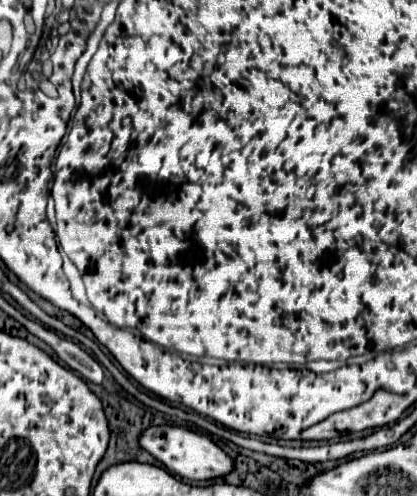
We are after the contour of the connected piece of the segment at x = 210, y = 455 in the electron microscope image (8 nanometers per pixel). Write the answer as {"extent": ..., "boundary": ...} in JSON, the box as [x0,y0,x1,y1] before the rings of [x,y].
{"extent":[139,426,233,480],"boundary":[[[149,426],[139,436],[139,446],[145,448],[153,458],[165,464],[165,468],[173,474],[179,474],[187,480],[209,480],[231,472],[233,460],[207,436],[185,430],[181,426]]]}

